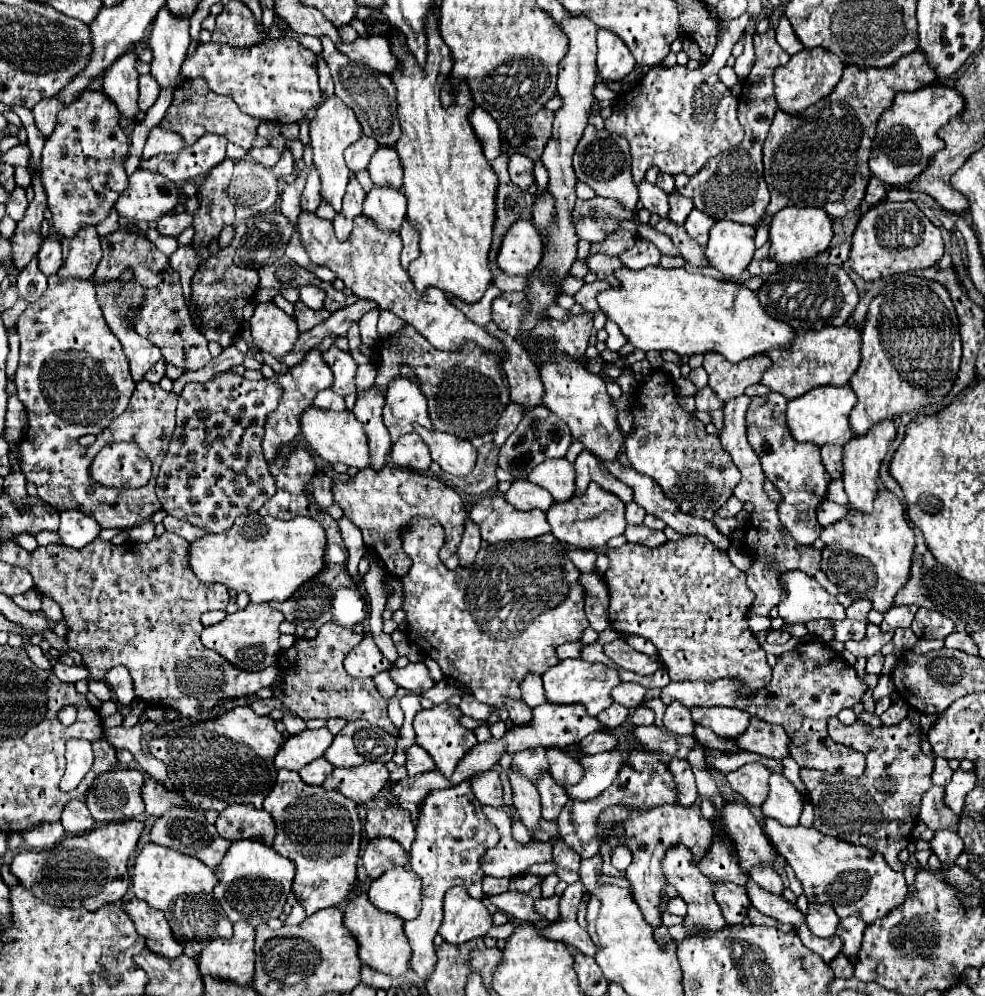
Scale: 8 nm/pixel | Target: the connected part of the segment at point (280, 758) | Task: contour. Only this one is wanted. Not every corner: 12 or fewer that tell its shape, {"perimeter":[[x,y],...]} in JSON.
{"perimeter":[[304,729],[286,739],[276,769],[300,771],[324,755],[334,735]]}

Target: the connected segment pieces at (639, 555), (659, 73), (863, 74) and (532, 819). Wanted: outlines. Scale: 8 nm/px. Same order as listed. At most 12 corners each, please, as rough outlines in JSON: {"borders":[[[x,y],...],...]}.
{"borders":[[[706,537],[606,549],[610,627],[672,681],[772,679]],[[750,15],[720,21],[708,63],[652,67],[604,119],[632,175],[694,175],[736,147],[720,81]],[[924,53],[846,67],[764,143],[772,217],[790,205],[856,211],[894,93],[934,79]],[[508,773],[514,805],[534,835],[540,829],[538,789],[522,775]]]}

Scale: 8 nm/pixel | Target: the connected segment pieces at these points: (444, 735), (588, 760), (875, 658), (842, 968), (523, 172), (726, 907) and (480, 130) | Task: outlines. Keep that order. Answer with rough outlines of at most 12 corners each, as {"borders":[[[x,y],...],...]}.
{"borders":[[[434,705],[414,717],[416,743],[452,777],[478,741],[460,709]],[[616,751],[582,757],[584,777],[562,785],[568,799],[590,801],[614,783]],[[882,653],[868,657],[866,673],[880,675],[884,665]],[[844,955],[834,957],[830,967],[836,977],[854,975],[854,967]],[[520,153],[510,157],[512,183],[528,189],[534,183],[534,163]],[[714,885],[714,897],[728,925],[740,925],[750,901],[744,887]],[[475,105],[469,116],[484,157],[496,159],[500,128],[492,116]]]}

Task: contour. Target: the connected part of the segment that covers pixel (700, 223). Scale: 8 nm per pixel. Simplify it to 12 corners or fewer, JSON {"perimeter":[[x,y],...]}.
{"perimeter":[[694,209],[684,229],[698,243],[706,245],[708,231],[716,219]]}

